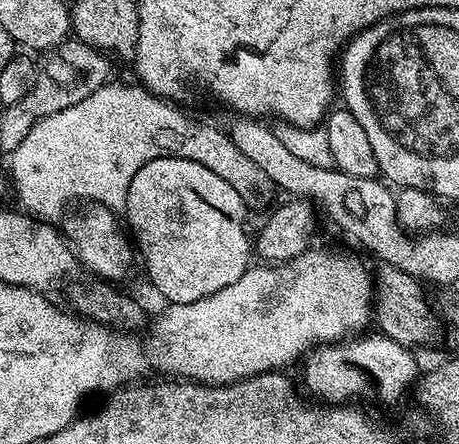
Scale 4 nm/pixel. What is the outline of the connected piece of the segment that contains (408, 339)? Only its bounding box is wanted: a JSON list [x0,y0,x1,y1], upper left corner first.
[373,264,439,347]

